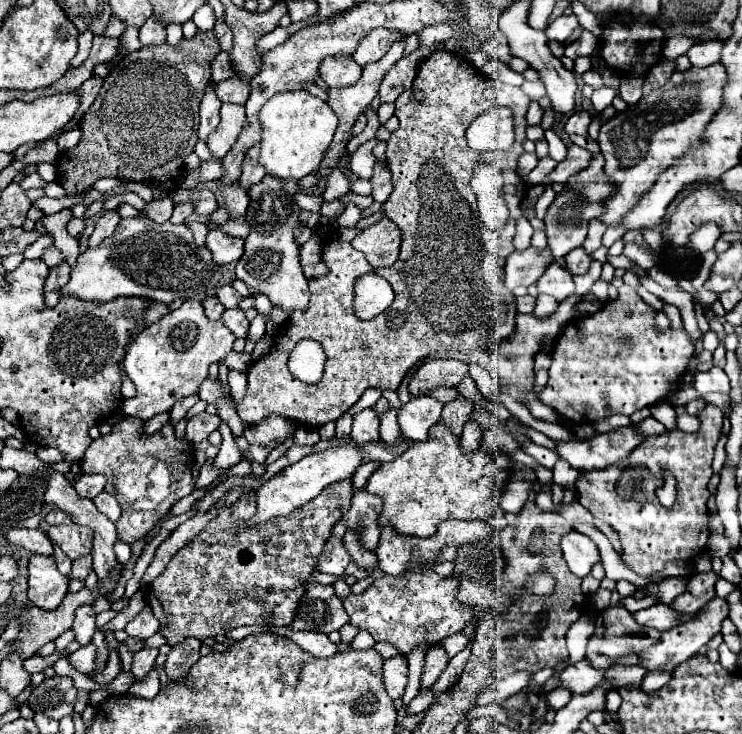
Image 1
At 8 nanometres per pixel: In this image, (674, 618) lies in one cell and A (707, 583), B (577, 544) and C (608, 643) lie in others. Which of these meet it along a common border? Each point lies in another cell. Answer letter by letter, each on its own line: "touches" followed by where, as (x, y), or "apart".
A: touches (682, 611)
B: apart
C: touches (657, 628)

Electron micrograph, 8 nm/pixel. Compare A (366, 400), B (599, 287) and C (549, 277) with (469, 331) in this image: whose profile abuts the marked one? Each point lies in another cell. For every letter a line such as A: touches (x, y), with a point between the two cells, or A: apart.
A: touches (362, 394)
B: touches (513, 328)
C: apart

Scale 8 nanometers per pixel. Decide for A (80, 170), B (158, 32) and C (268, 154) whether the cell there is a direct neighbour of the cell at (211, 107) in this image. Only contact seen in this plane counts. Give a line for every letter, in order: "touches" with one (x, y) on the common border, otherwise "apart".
A: touches (198, 111)
B: apart
C: apart

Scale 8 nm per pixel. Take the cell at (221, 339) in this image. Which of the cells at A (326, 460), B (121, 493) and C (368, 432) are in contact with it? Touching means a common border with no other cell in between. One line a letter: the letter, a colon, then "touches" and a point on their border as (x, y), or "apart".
A: apart
B: touches (134, 416)
C: apart

